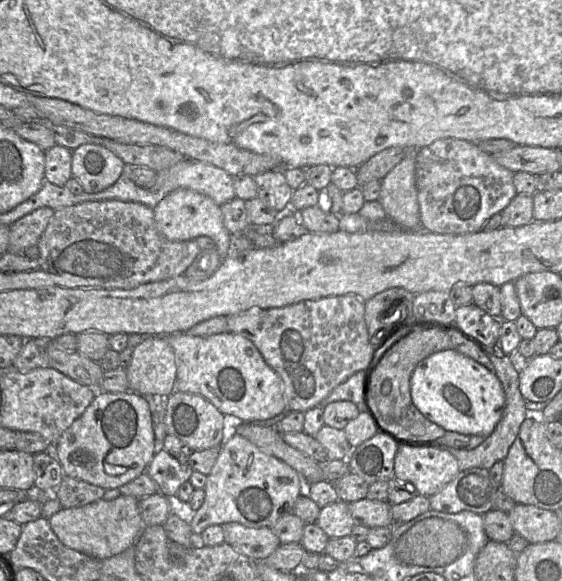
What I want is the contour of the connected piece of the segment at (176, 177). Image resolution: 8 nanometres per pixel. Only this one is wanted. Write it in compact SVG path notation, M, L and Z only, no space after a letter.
M189 159L157 172L151 190L165 196L180 188L202 193L219 206L236 197L233 178L229 173L212 164Z

